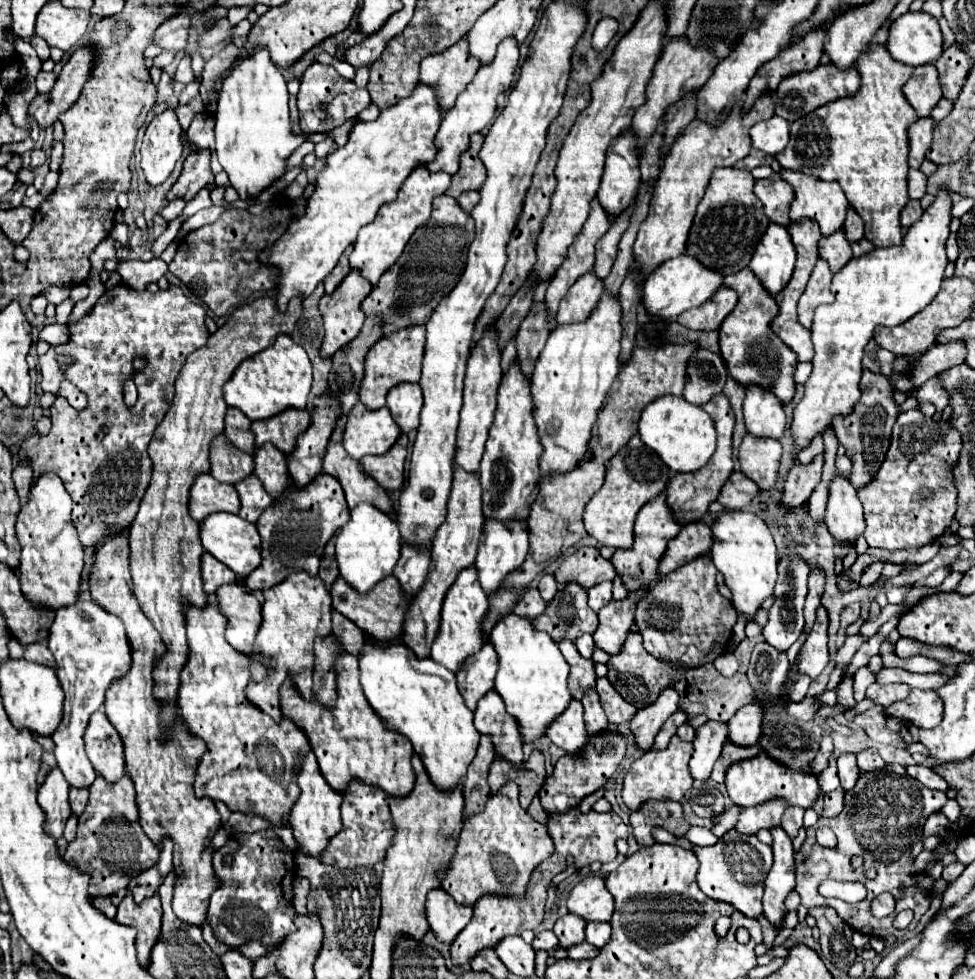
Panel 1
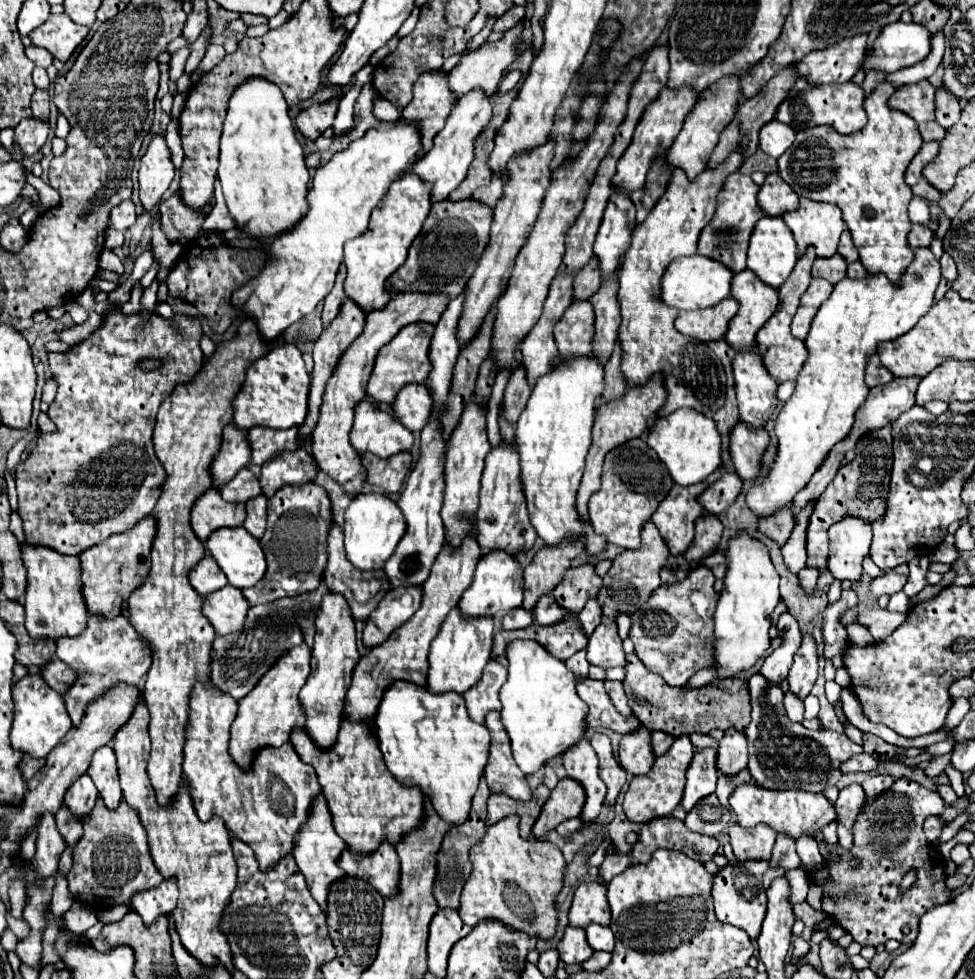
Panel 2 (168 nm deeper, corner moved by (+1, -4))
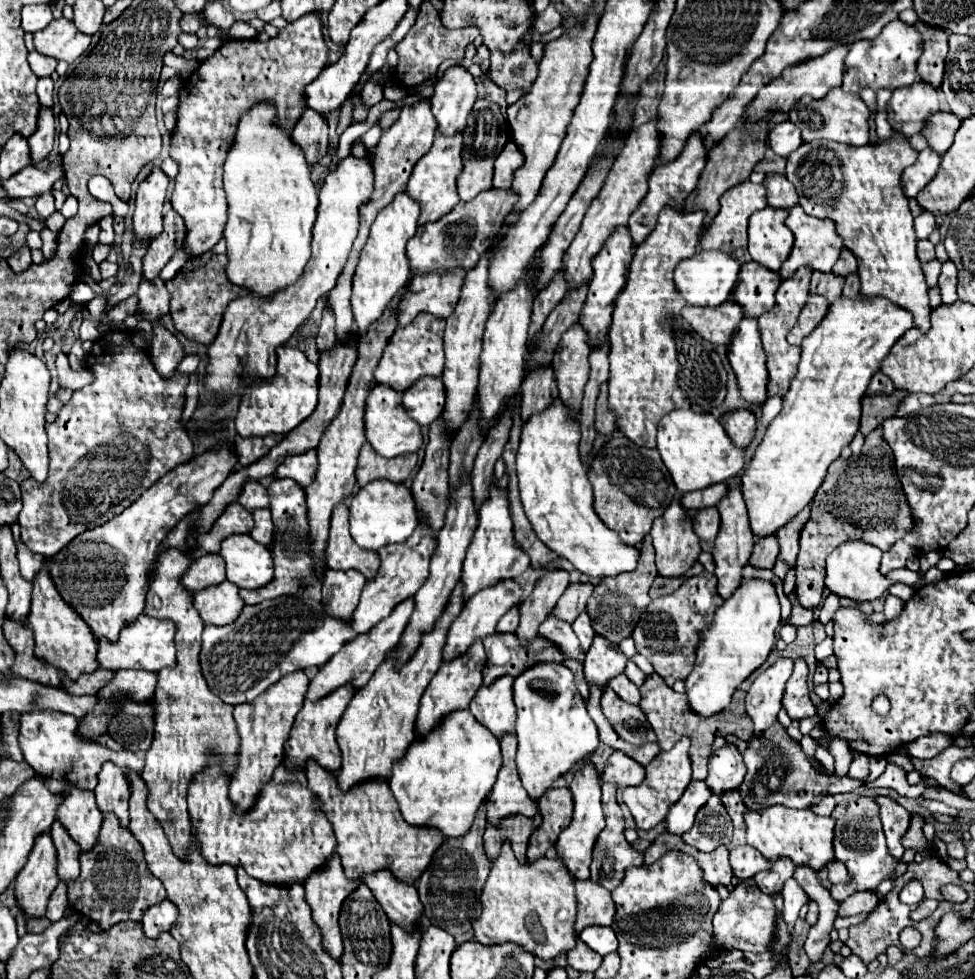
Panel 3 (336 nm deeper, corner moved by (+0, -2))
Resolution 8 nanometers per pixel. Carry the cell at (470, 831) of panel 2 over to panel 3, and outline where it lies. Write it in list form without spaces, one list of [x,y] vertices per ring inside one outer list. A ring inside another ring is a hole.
[[[486,803],[476,813],[474,825],[470,831],[462,837],[448,837],[444,843],[436,849],[430,865],[422,873],[418,881],[418,893],[420,901],[424,905],[426,915],[430,917],[432,925],[438,925],[452,933],[458,939],[458,945],[464,941],[470,941],[474,937],[472,921],[480,913],[478,897],[482,893],[482,885],[490,873],[490,859],[486,857],[482,833],[486,827]]]

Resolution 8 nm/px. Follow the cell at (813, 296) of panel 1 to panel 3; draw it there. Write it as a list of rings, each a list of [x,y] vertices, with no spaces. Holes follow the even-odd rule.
[[[808,295],[808,303],[802,307],[798,321],[794,325],[794,329],[788,333],[788,341],[792,345],[800,345],[800,341],[810,335],[814,331],[814,327],[822,321],[822,317],[828,311],[828,301],[822,295]]]

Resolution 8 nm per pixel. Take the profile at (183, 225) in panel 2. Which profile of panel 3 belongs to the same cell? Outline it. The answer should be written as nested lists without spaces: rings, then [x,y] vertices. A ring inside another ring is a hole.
[[[170,209],[164,215],[164,231],[148,243],[146,255],[142,259],[146,279],[154,279],[160,275],[164,265],[170,261],[172,253],[184,243],[184,237],[186,237],[184,221],[174,209]]]

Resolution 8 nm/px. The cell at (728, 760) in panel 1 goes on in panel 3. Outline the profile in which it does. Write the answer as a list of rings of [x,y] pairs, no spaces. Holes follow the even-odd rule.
[[[732,789],[732,791],[722,791],[720,801],[724,803],[724,807],[726,807],[728,815],[732,817],[734,827],[744,829],[744,817],[742,817],[742,815],[746,813],[746,805],[744,805],[744,801],[742,801],[742,797],[740,797],[740,791],[738,791],[738,789]]]

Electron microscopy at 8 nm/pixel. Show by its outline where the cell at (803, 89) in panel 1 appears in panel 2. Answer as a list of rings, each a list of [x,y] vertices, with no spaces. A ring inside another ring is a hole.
[[[843,83],[843,85],[815,85],[809,91],[805,91],[803,95],[799,93],[799,97],[791,99],[791,101],[783,101],[777,109],[775,119],[779,119],[781,123],[787,123],[791,127],[815,127],[815,125],[831,125],[835,127],[841,135],[851,135],[855,131],[859,131],[861,127],[865,127],[867,123],[867,115],[863,111],[863,89],[855,83]]]

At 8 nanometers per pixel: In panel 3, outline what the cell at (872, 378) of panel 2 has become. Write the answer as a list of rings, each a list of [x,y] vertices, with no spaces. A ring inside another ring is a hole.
[[[876,371],[870,385],[868,385],[866,395],[888,395],[892,391],[894,391],[894,385],[892,385],[890,377],[886,377],[882,371]]]

